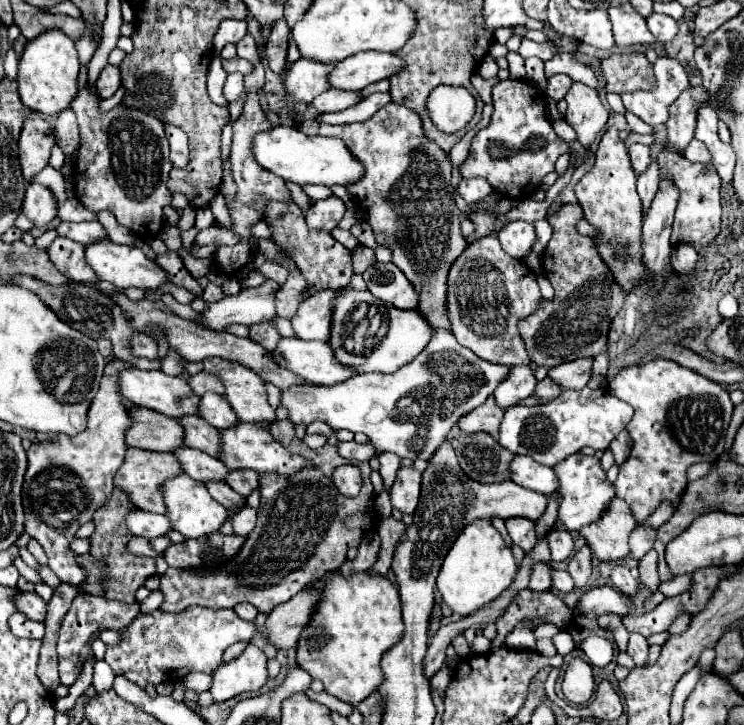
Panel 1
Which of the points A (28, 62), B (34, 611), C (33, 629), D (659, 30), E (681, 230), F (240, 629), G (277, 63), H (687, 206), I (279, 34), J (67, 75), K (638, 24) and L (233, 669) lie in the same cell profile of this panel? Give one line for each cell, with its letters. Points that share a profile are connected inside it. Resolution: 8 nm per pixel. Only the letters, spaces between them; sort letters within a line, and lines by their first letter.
A J
B
C
D
E H
F
G I
K
L

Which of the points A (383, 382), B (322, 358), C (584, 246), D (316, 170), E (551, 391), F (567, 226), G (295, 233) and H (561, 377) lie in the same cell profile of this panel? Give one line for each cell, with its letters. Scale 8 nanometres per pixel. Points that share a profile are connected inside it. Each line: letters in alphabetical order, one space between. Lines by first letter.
A
B
C F
D
E
G
H

